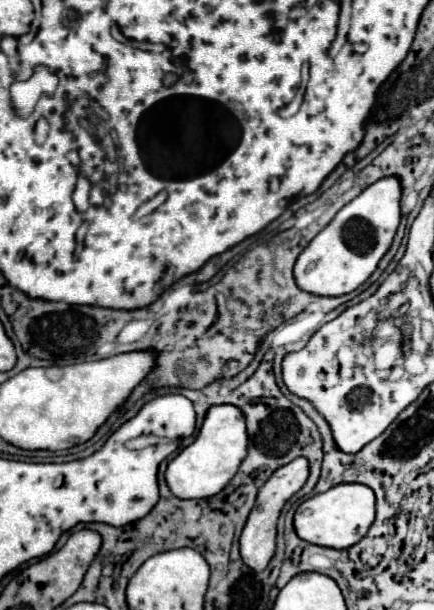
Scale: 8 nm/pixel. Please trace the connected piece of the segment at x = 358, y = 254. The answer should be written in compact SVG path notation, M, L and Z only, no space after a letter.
M387 176L365 188L357 198L343 206L299 254L293 268L297 286L317 296L343 296L359 288L375 272L379 260L391 248L401 218L399 200L401 180L397 176Z

